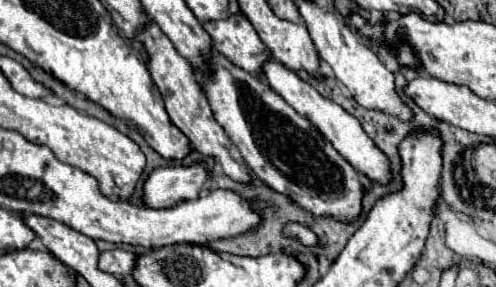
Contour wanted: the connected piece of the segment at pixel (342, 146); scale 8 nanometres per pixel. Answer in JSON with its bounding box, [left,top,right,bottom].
[264,60,394,184]

